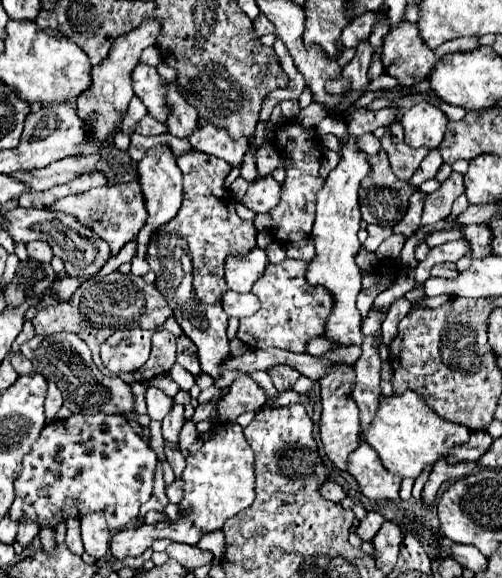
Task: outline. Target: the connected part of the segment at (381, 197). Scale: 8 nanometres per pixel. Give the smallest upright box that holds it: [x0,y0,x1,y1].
[359,150,415,228]

